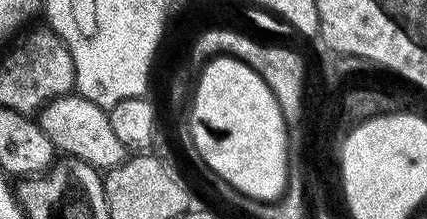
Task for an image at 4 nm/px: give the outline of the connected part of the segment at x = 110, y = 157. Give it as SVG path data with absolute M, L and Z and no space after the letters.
M77 92L64 94L62 98L54 98L52 102L47 103L38 111L37 121L60 155L79 158L100 172L110 170L129 157L127 146L117 140L113 124L109 124L108 111L93 104L88 98L81 97Z

